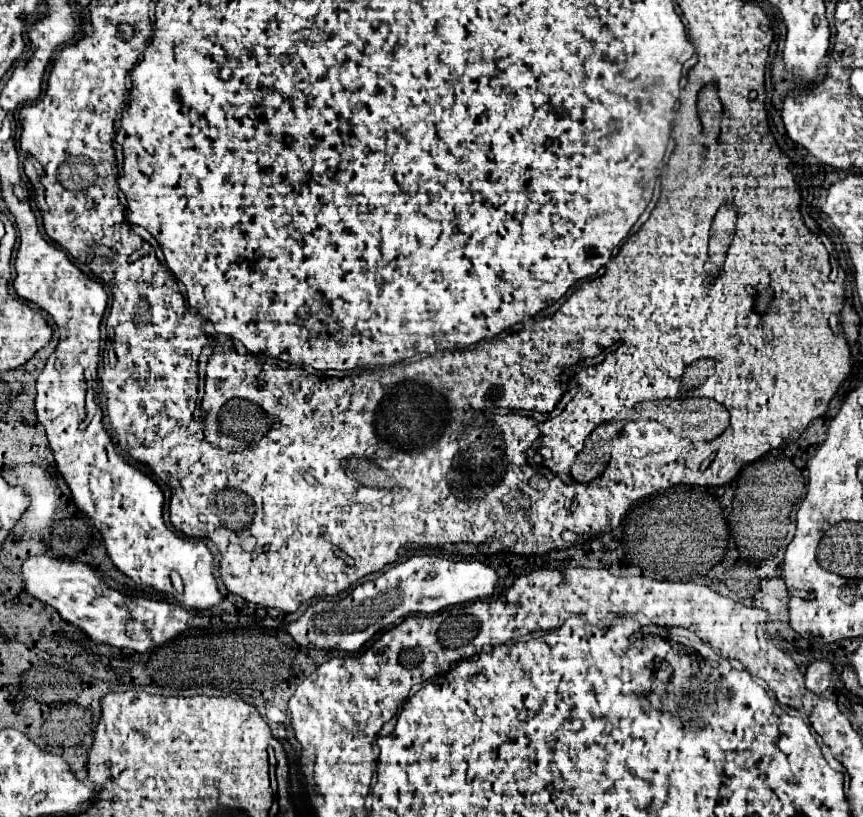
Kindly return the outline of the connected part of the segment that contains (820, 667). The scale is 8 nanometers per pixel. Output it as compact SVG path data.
M815 660L805 674L805 686L811 692L819 695L830 686L833 662L829 660Z

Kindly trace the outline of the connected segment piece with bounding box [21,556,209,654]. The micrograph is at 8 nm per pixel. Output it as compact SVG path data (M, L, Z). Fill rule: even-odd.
M29 556L21 566L21 582L33 598L53 606L65 622L81 628L95 644L129 648L143 654L151 648L165 646L169 640L189 628L209 626L207 616L193 614L177 604L123 596L118 590L105 586L91 566L83 562Z

